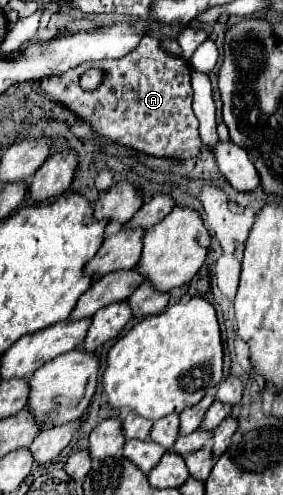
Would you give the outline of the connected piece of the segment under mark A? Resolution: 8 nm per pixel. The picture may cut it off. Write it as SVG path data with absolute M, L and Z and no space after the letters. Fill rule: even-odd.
M145 34L137 48L133 48L125 58L103 59L88 61L63 72L61 76L47 76L41 78L39 86L45 94L61 100L61 104L71 110L81 122L91 124L93 132L97 136L103 136L107 140L113 140L123 146L131 146L135 150L141 150L151 156L165 156L165 158L195 158L201 152L201 138L197 132L197 118L191 110L193 102L193 88L191 84L191 68L181 60L179 56L173 56L159 48L159 39ZM87 68L103 68L107 70L107 78L103 80L103 86L95 92L83 92L79 86L79 76Z

